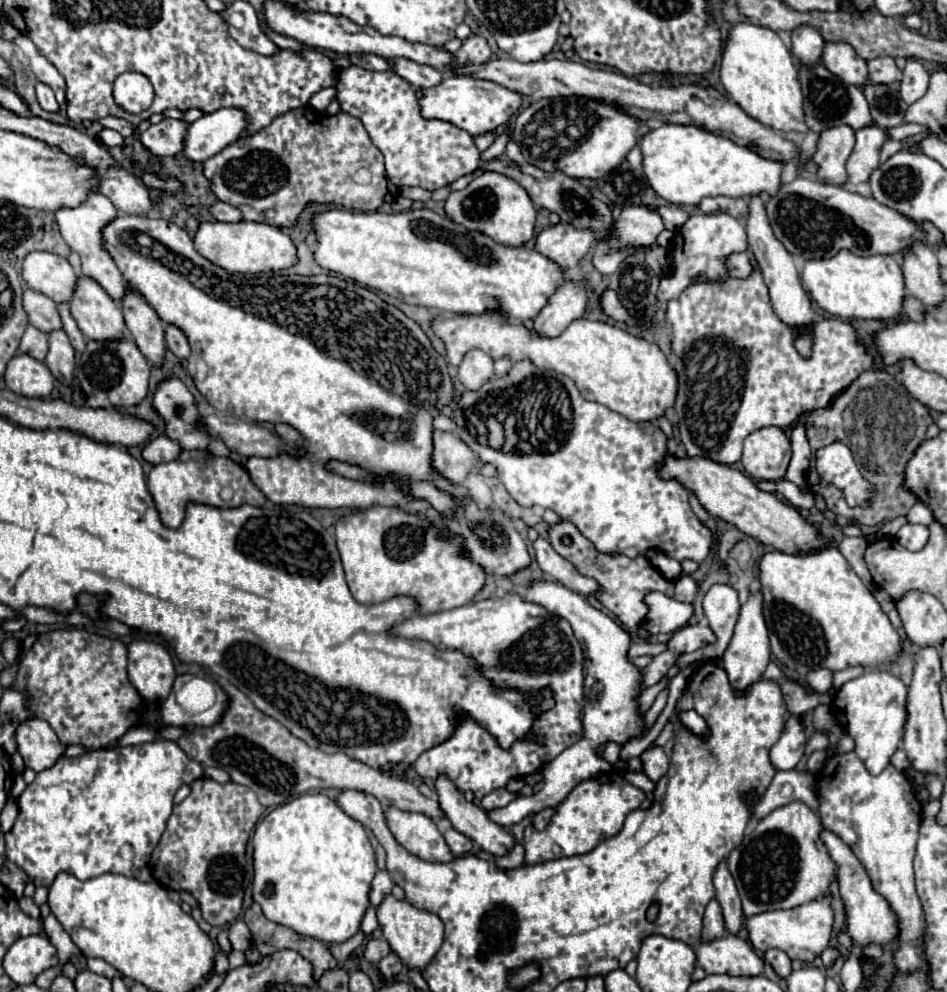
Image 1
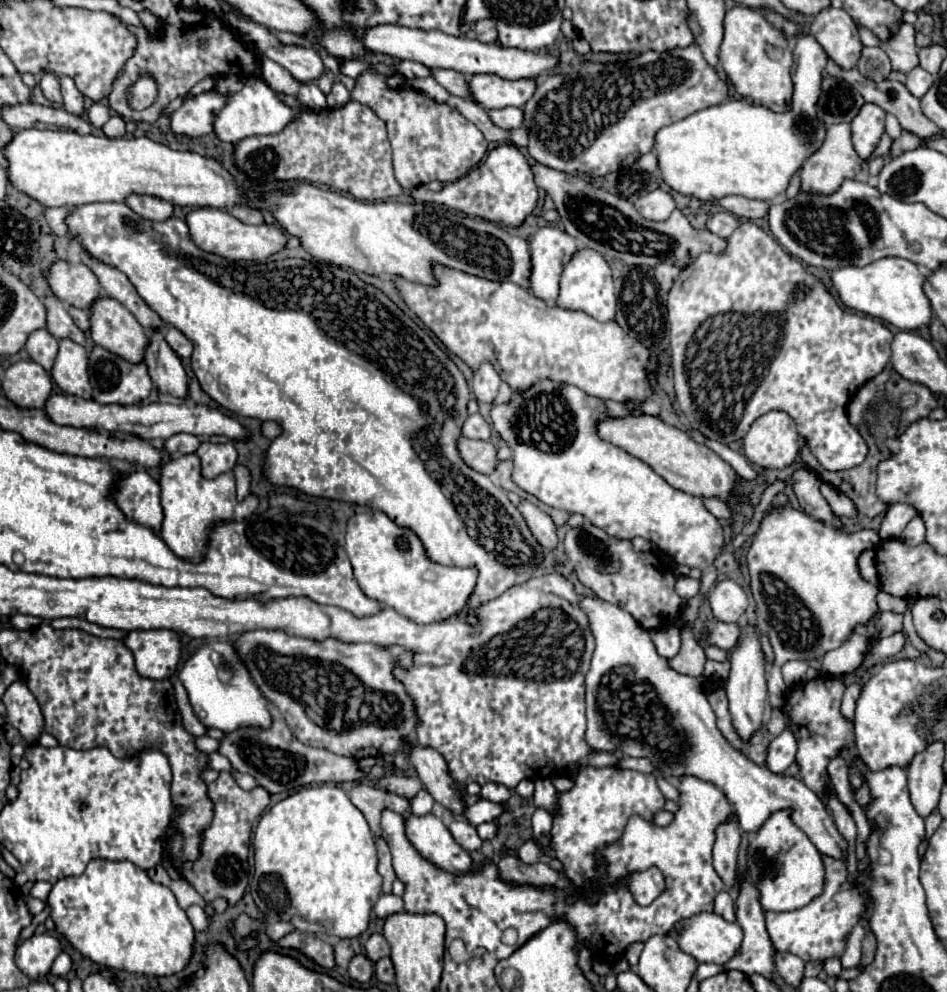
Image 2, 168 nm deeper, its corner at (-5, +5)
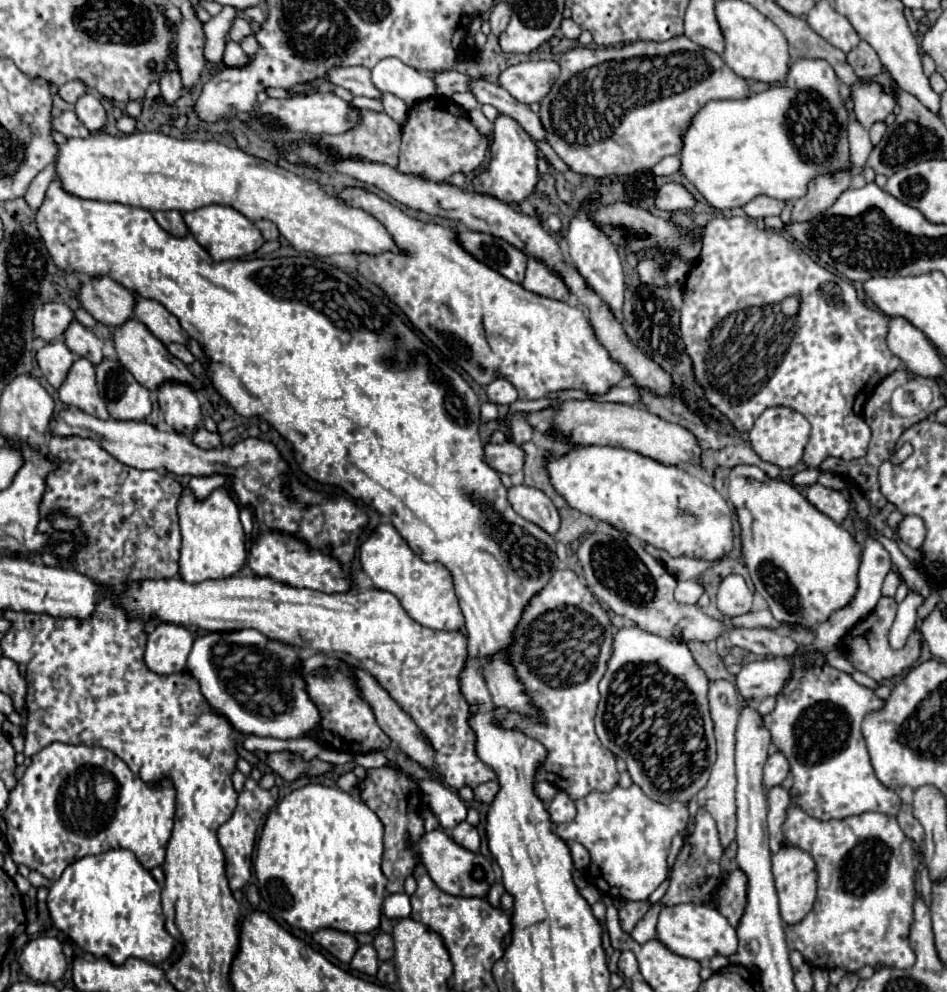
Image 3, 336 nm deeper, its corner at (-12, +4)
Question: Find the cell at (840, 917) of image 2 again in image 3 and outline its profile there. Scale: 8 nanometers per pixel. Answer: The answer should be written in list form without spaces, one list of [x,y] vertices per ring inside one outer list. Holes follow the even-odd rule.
[[[796,807],[796,809],[792,809],[792,813],[788,813],[788,821],[784,823],[782,831],[784,831],[784,841],[788,845],[798,845],[800,849],[812,853],[812,857],[816,859],[816,869],[818,869],[818,897],[816,897],[816,907],[800,923],[784,925],[788,949],[790,951],[800,951],[810,965],[814,965],[814,967],[826,967],[826,969],[842,967],[844,971],[858,971],[864,965],[872,965],[872,967],[876,967],[876,965],[892,965],[896,969],[908,969],[908,967],[912,967],[914,953],[912,953],[912,949],[908,945],[908,929],[910,929],[910,923],[912,923],[912,901],[916,897],[914,879],[916,879],[918,865],[920,865],[920,857],[912,849],[912,841],[908,841],[908,837],[898,827],[896,817],[890,817],[890,815],[884,815],[884,813],[862,813],[862,815],[846,817],[846,819],[840,819],[840,821],[826,821],[824,823],[824,821],[814,819],[808,813],[804,813],[800,807]]]

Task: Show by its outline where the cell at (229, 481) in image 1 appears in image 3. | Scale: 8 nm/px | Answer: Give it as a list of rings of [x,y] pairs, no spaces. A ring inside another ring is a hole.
[[[184,487],[178,501],[178,517],[182,531],[180,575],[184,581],[220,579],[238,573],[246,563],[246,533],[238,519],[238,503],[228,487],[218,487],[206,499],[196,499],[190,487]]]

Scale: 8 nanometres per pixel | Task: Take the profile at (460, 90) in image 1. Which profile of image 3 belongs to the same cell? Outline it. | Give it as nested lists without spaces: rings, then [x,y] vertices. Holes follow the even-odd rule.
[[[526,61],[502,71],[498,85],[504,87],[516,101],[530,105],[546,97],[558,73],[560,69],[554,61]]]

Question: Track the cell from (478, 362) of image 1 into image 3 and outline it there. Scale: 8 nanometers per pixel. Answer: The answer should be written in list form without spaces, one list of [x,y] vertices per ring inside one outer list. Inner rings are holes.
[[[502,377],[494,379],[494,381],[488,383],[484,389],[486,389],[488,399],[490,399],[492,403],[496,403],[496,405],[510,405],[510,403],[514,403],[514,401],[518,399],[518,393],[516,393],[514,385],[512,385],[510,381],[502,379]]]

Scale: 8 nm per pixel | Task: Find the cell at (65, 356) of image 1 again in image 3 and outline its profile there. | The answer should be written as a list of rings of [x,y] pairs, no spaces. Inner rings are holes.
[[[78,357],[70,371],[68,377],[64,379],[62,387],[58,389],[60,399],[66,405],[78,407],[88,415],[100,417],[100,419],[108,419],[108,411],[104,401],[98,395],[96,389],[96,373],[94,373],[94,365],[86,359],[86,357]]]

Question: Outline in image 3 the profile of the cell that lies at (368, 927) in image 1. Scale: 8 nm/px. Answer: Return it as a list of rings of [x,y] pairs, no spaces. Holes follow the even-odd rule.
[[[406,893],[386,895],[382,909],[384,909],[384,915],[386,915],[388,919],[410,917],[410,897],[406,895]]]

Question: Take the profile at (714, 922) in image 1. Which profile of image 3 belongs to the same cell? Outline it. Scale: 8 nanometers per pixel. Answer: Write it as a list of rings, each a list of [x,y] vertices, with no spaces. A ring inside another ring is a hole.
[[[734,871],[718,891],[718,911],[736,927],[746,907],[746,877]]]

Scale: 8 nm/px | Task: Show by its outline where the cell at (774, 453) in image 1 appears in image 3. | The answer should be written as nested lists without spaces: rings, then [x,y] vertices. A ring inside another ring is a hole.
[[[770,407],[766,409],[754,423],[750,435],[750,445],[758,453],[758,457],[766,463],[774,463],[780,469],[794,467],[804,453],[804,447],[810,437],[810,423],[796,411],[788,407]]]

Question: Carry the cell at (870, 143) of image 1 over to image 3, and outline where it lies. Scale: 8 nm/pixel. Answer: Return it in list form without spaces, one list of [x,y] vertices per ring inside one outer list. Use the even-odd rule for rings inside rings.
[[[862,81],[860,85],[852,85],[852,93],[854,113],[864,129],[870,129],[874,123],[884,121],[886,115],[890,115],[896,107],[894,97],[886,95],[874,81]]]

